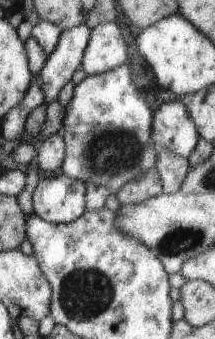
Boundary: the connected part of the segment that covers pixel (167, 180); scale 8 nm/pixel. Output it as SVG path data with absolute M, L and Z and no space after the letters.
M162 148L158 152L155 167L164 194L178 192L186 178L186 174L188 174L188 170L190 170L189 160L174 154L168 148Z

